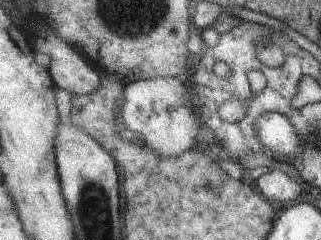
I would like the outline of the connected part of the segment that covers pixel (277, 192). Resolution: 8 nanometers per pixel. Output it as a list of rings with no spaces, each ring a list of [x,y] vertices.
[[[274,168],[273,172],[263,175],[253,183],[261,190],[265,197],[271,201],[280,202],[282,206],[285,202],[295,202],[305,194],[305,184],[299,180],[293,180],[293,176],[281,168]]]

